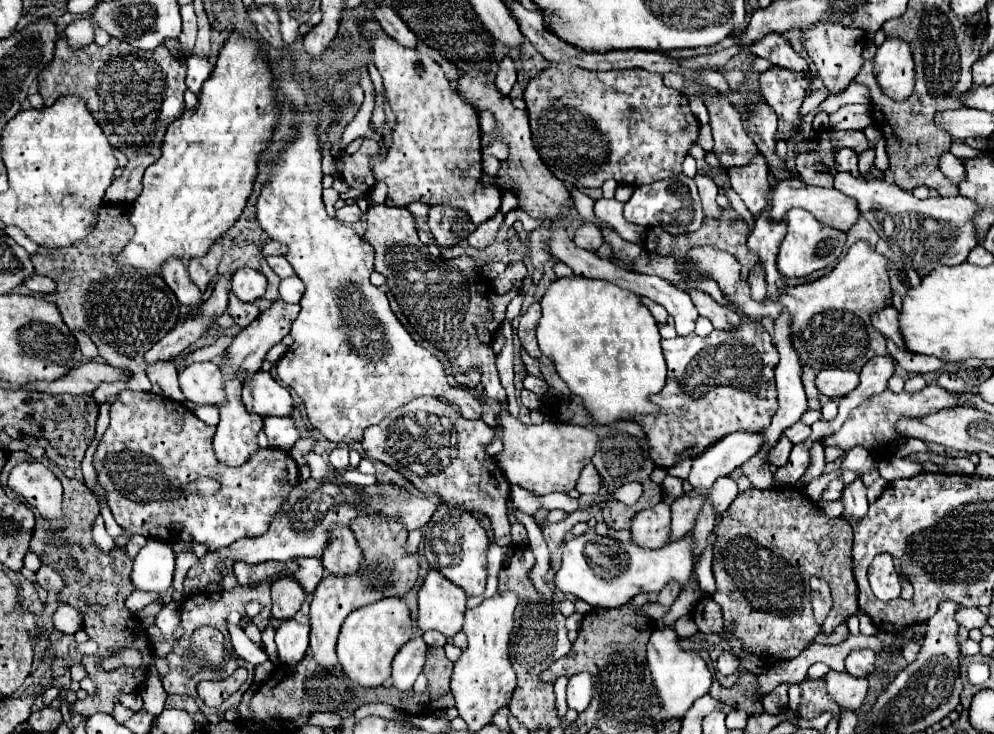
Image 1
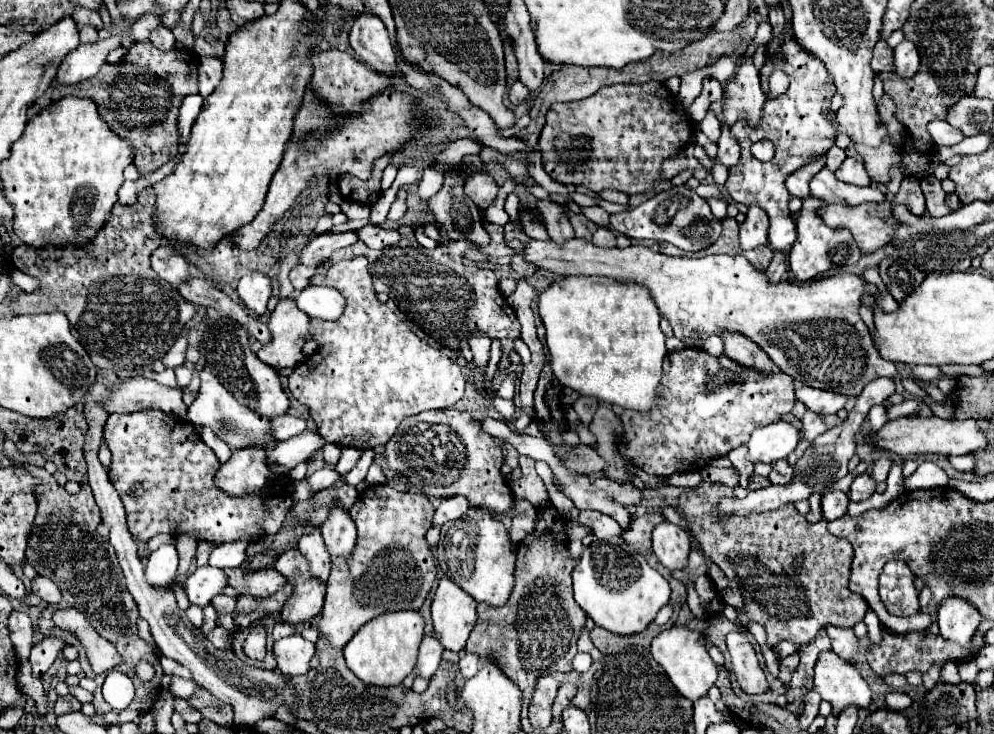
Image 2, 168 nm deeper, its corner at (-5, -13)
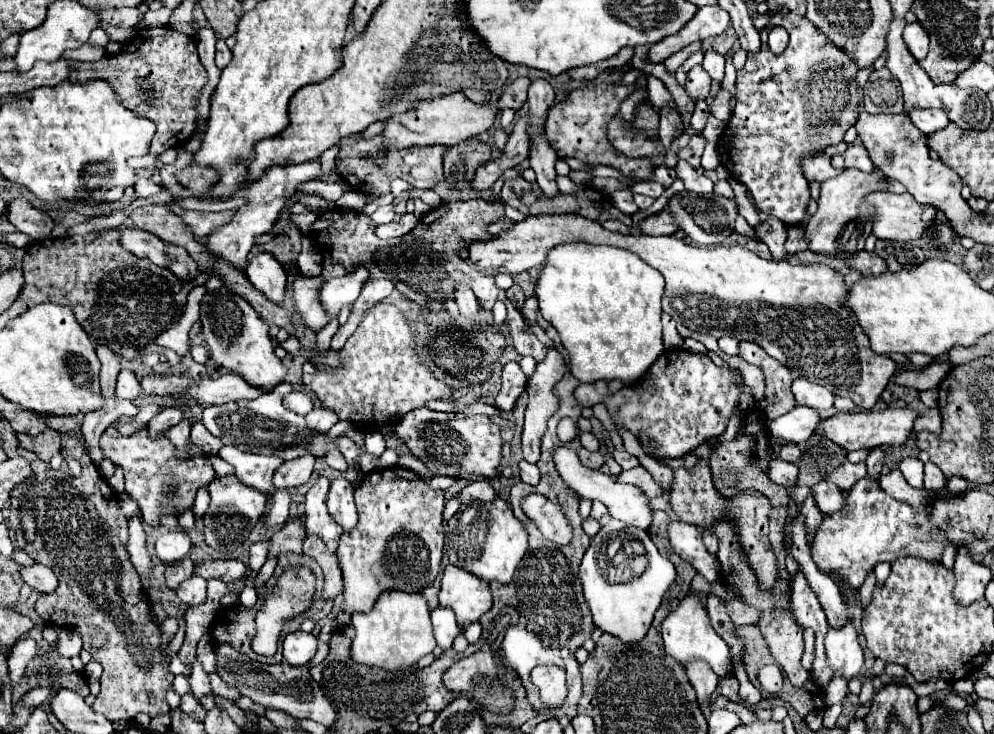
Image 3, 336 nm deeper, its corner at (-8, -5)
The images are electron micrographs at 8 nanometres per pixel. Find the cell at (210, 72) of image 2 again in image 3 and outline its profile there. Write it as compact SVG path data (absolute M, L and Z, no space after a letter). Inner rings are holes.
M223 39L217 41L217 55L215 55L215 63L219 69L225 69L225 65L231 61L231 51L227 47L227 43Z

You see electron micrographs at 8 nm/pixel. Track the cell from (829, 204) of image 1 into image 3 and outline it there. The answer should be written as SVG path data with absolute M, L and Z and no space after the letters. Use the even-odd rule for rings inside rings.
M877 191L865 197L867 203L875 205L873 235L885 241L911 241L919 239L923 231L933 223L937 209L921 205L911 193L889 193Z

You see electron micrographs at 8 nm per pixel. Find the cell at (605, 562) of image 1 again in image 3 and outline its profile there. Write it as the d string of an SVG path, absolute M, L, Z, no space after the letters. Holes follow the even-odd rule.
M611 519L591 539L581 561L579 581L595 625L621 641L635 643L641 641L651 627L655 611L675 581L675 567L669 559L659 555L645 531Z

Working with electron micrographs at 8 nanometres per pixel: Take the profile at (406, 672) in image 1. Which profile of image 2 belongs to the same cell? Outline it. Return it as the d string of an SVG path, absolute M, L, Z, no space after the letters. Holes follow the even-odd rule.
M430 633L428 637L424 637L422 645L420 645L418 663L414 667L414 675L430 679L434 675L436 667L442 661L442 651L444 651L444 647L442 647L442 643L438 641L438 637L434 633Z

